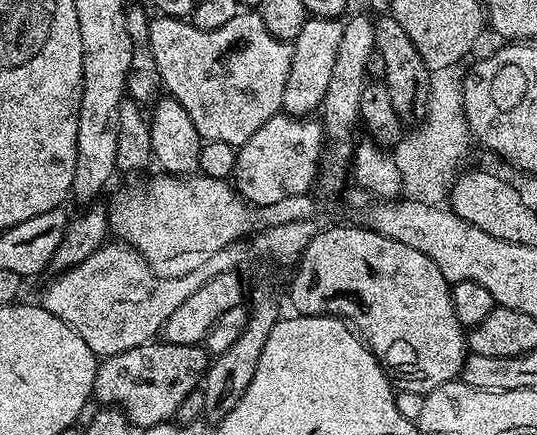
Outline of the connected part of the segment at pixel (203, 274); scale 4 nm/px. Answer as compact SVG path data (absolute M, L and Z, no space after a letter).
M111 241L99 247L97 253L85 257L85 261L73 265L68 271L58 272L54 276L56 279L44 289L41 306L49 313L53 313L53 317L65 321L69 329L76 331L81 341L85 341L85 345L89 345L89 349L97 357L125 353L125 349L133 349L143 343L152 342L160 334L173 309L181 305L181 301L189 301L189 297L193 297L193 293L197 293L197 289L201 289L201 285L205 285L213 277L239 269L239 259L243 259L243 251L239 251L239 247L226 247L213 253L213 257L209 257L209 261L205 261L197 269L181 277L166 279L164 275L157 274L151 268L145 257L141 257L141 253L137 253L122 242Z

